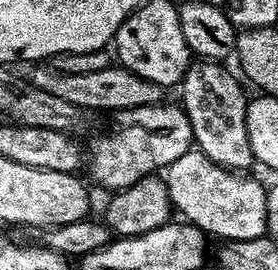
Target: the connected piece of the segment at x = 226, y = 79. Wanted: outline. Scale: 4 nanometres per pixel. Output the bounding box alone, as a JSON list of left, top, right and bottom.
[180,59,256,173]

